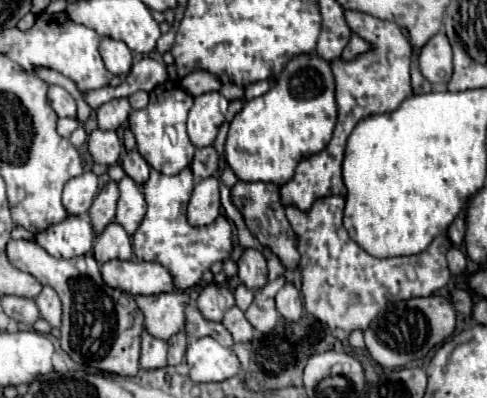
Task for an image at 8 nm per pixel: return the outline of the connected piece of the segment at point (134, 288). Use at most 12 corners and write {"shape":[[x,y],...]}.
{"shape":[[110,260],[100,266],[108,286],[128,294],[172,292],[160,264]]}

